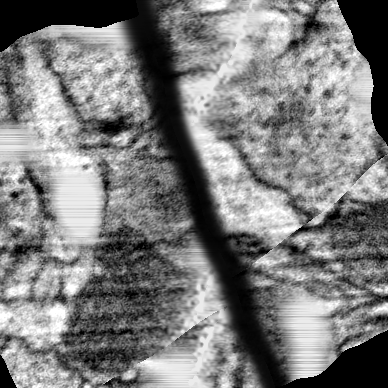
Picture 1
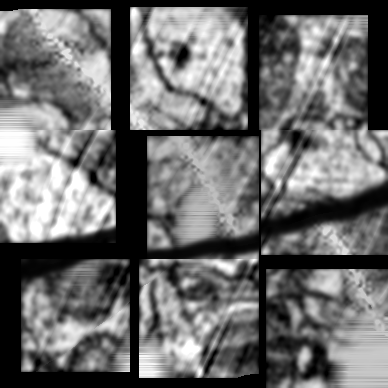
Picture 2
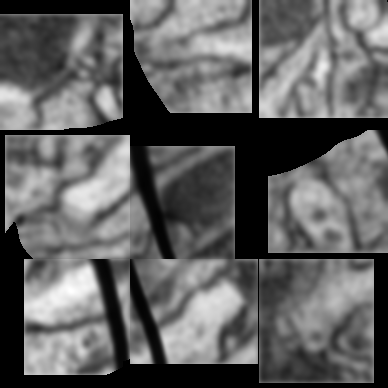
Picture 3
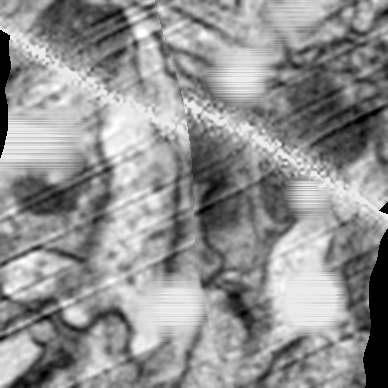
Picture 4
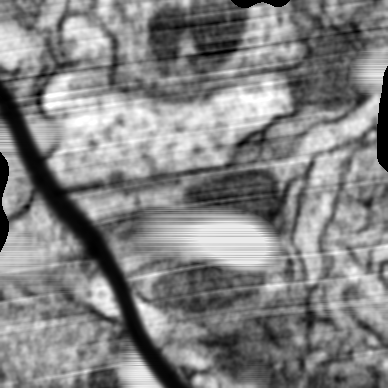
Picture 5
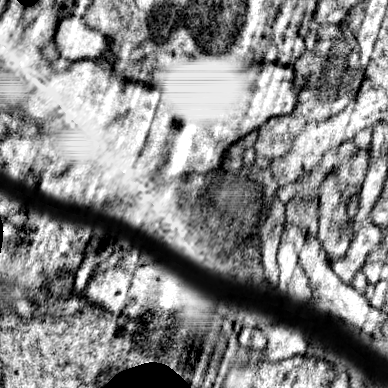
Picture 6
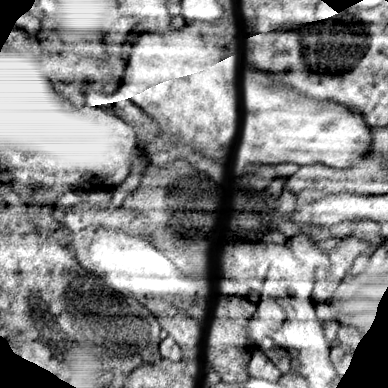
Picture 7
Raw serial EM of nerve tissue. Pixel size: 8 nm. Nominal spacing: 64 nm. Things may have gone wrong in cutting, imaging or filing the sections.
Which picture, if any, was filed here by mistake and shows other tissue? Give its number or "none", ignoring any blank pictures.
2

